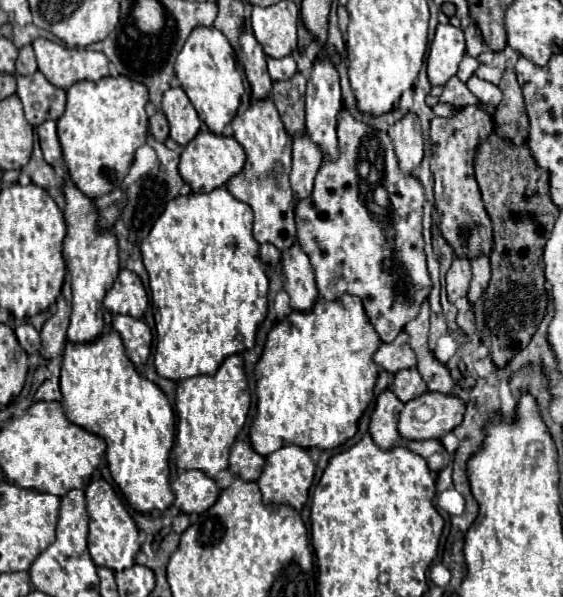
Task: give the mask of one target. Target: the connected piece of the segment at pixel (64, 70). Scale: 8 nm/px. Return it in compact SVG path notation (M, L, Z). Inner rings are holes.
M45 38L33 42L37 66L57 88L71 88L79 80L99 80L109 74L109 60L103 52L69 48Z

